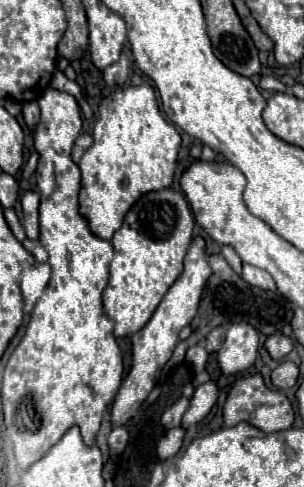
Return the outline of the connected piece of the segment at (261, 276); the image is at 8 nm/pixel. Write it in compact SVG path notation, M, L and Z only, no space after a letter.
M244 265L242 279L246 279L246 283L250 283L252 287L258 287L258 289L264 289L264 291L276 291L274 279L264 269L258 269L254 265Z

